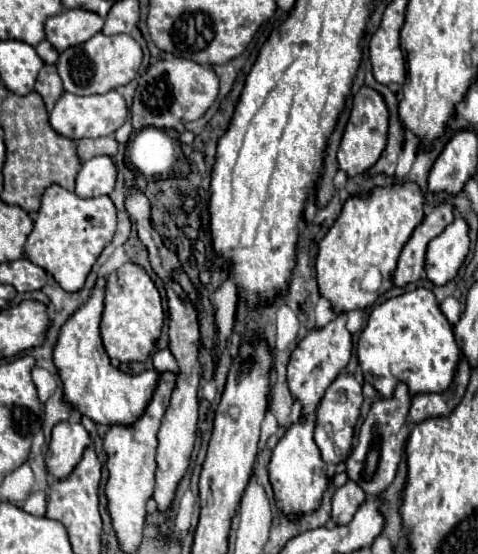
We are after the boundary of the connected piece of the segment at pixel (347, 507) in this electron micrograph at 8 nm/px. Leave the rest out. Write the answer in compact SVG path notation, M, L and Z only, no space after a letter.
M347 481L343 487L339 487L333 495L333 521L349 523L349 519L353 519L353 511L357 511L365 497L365 491L355 481Z

